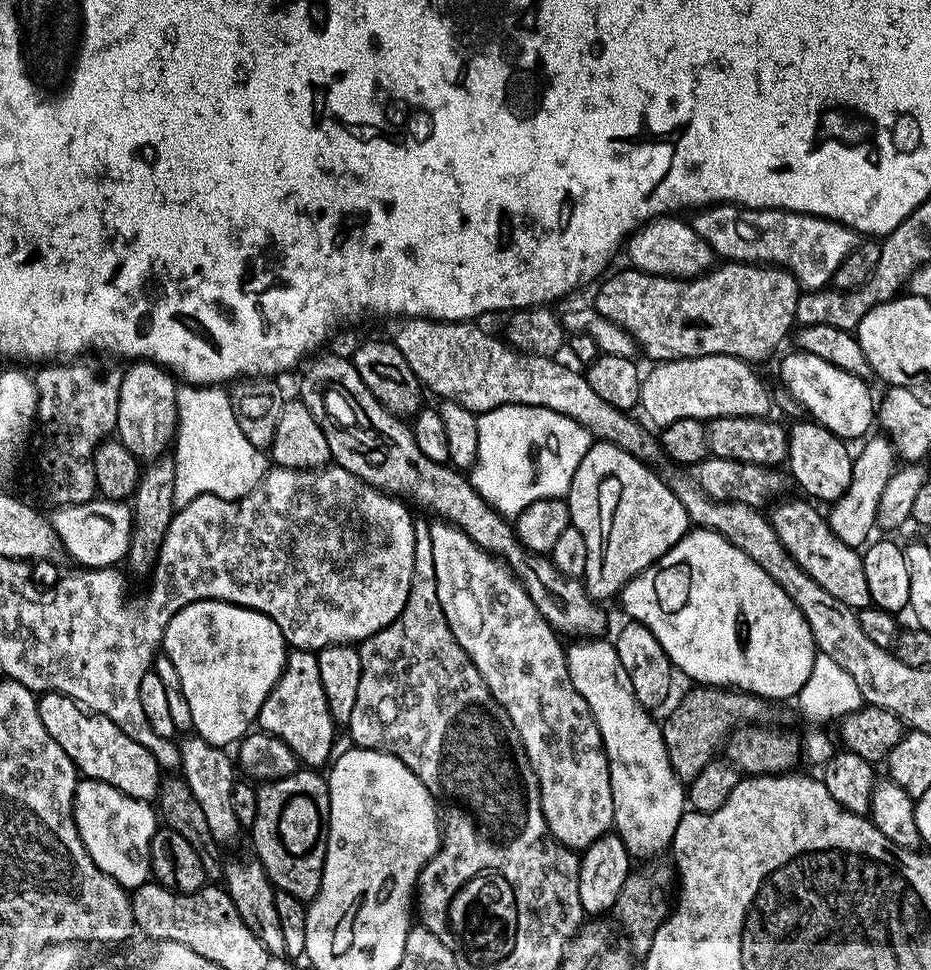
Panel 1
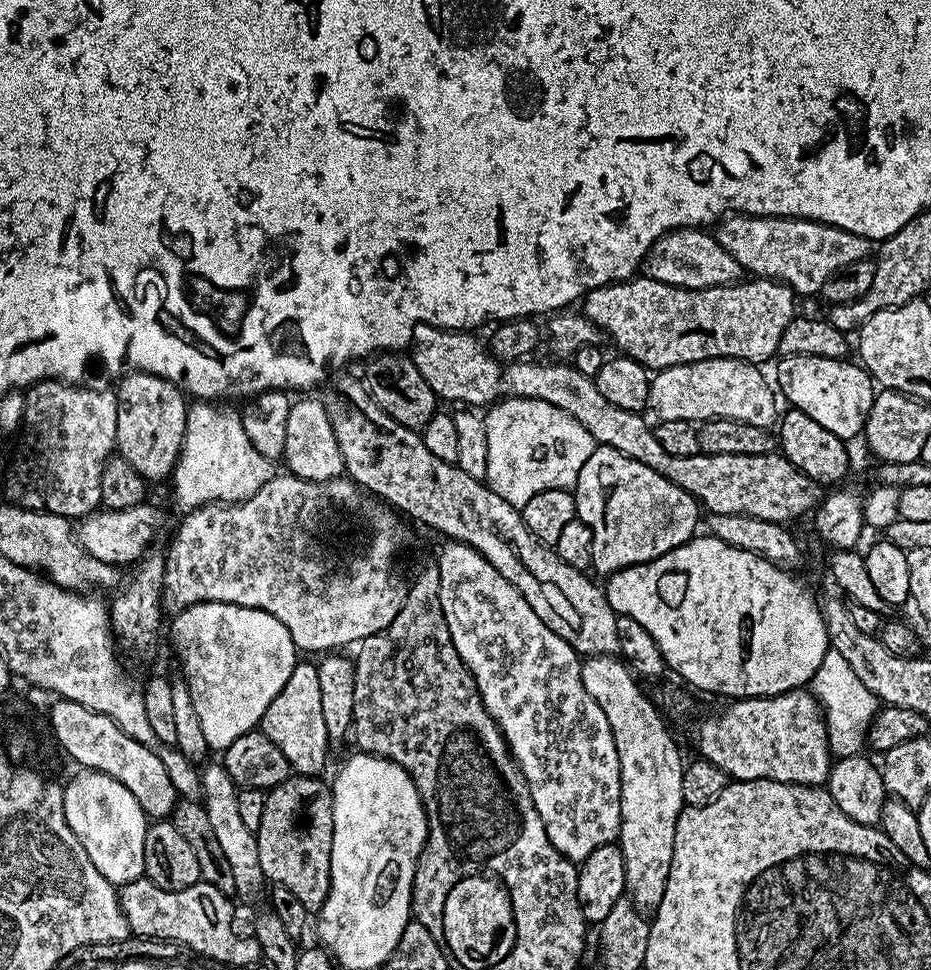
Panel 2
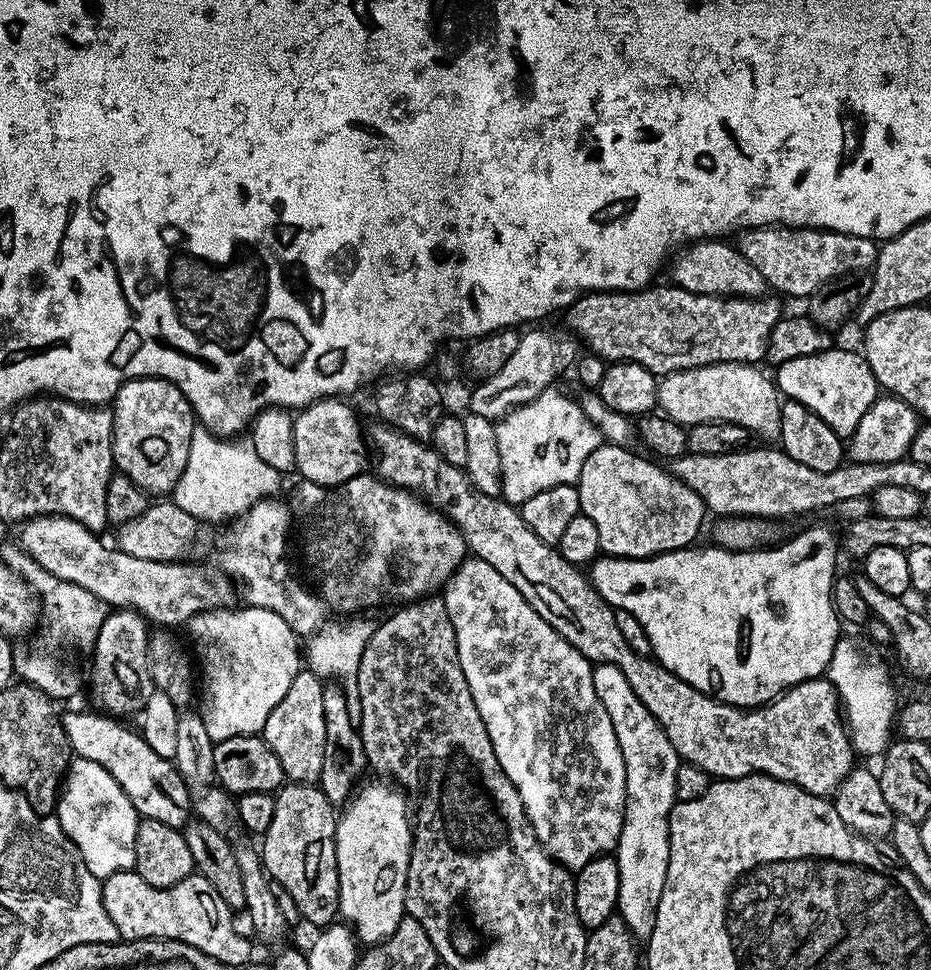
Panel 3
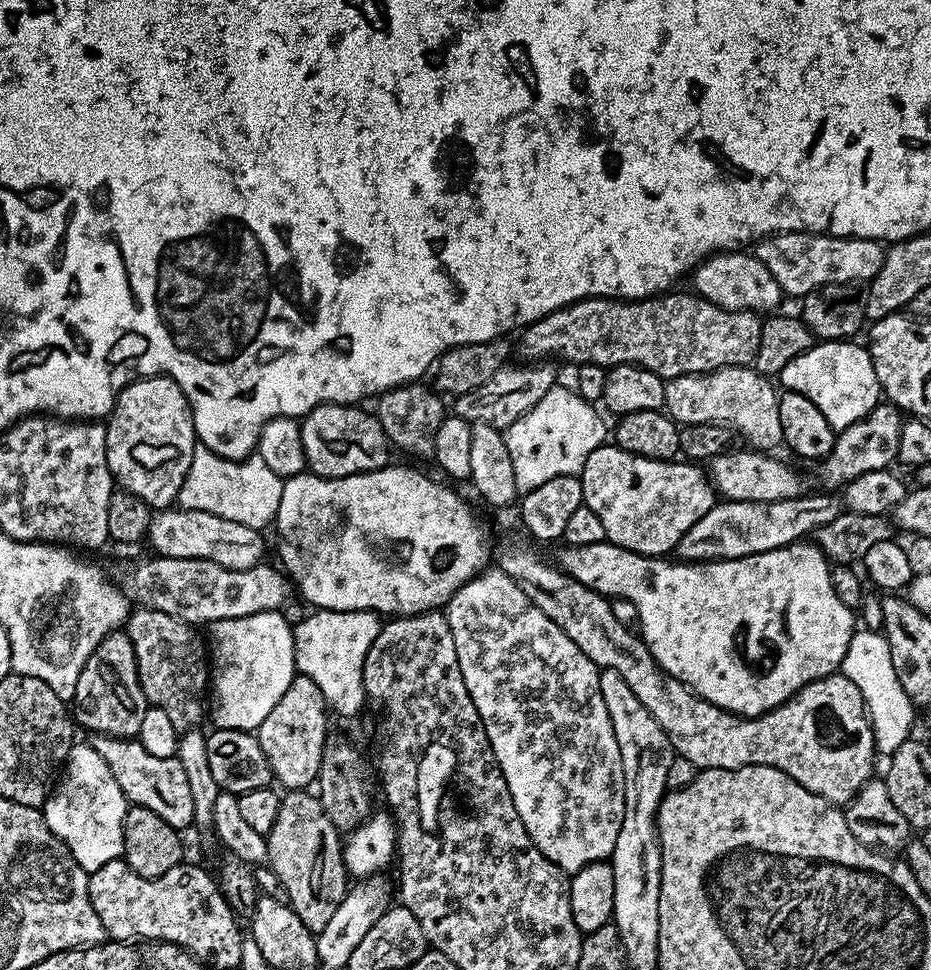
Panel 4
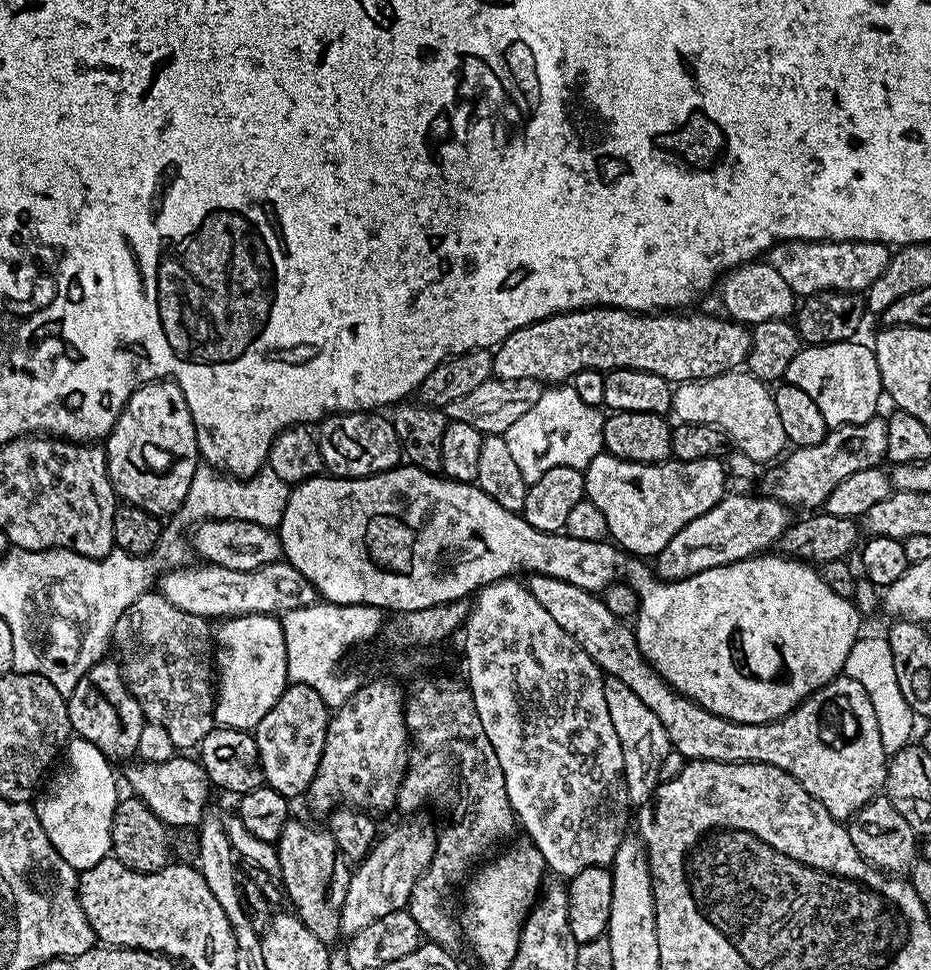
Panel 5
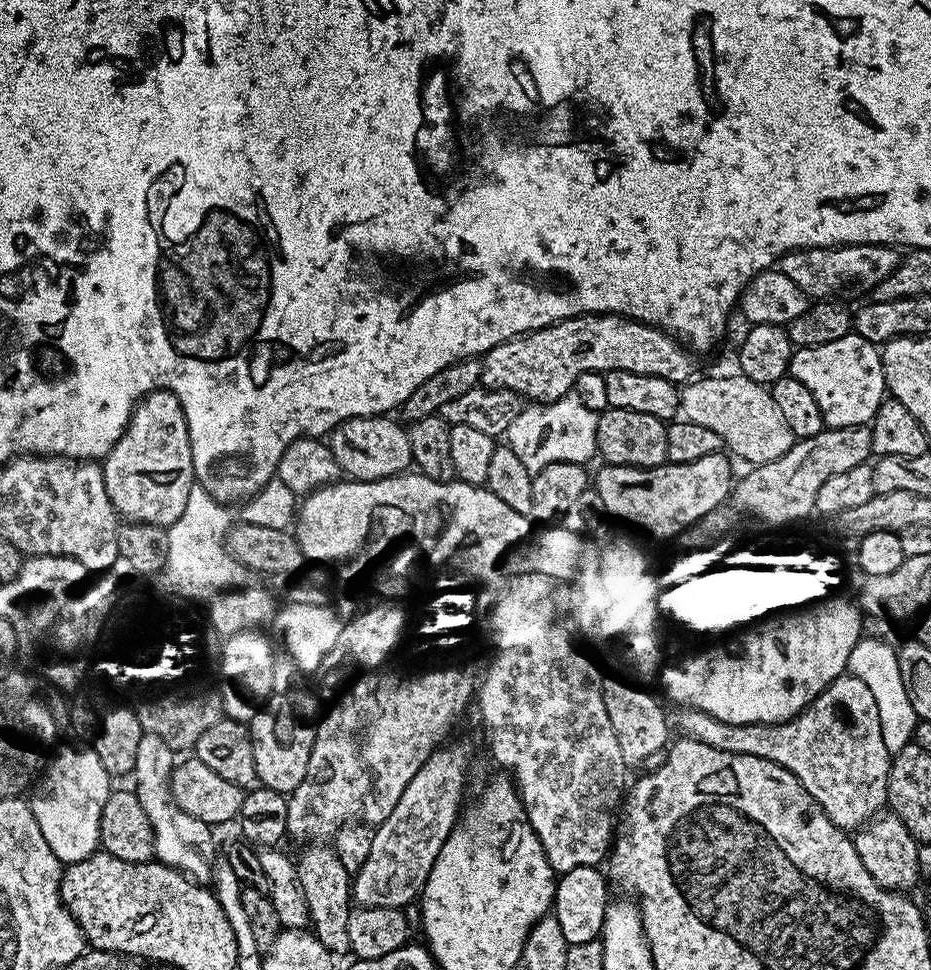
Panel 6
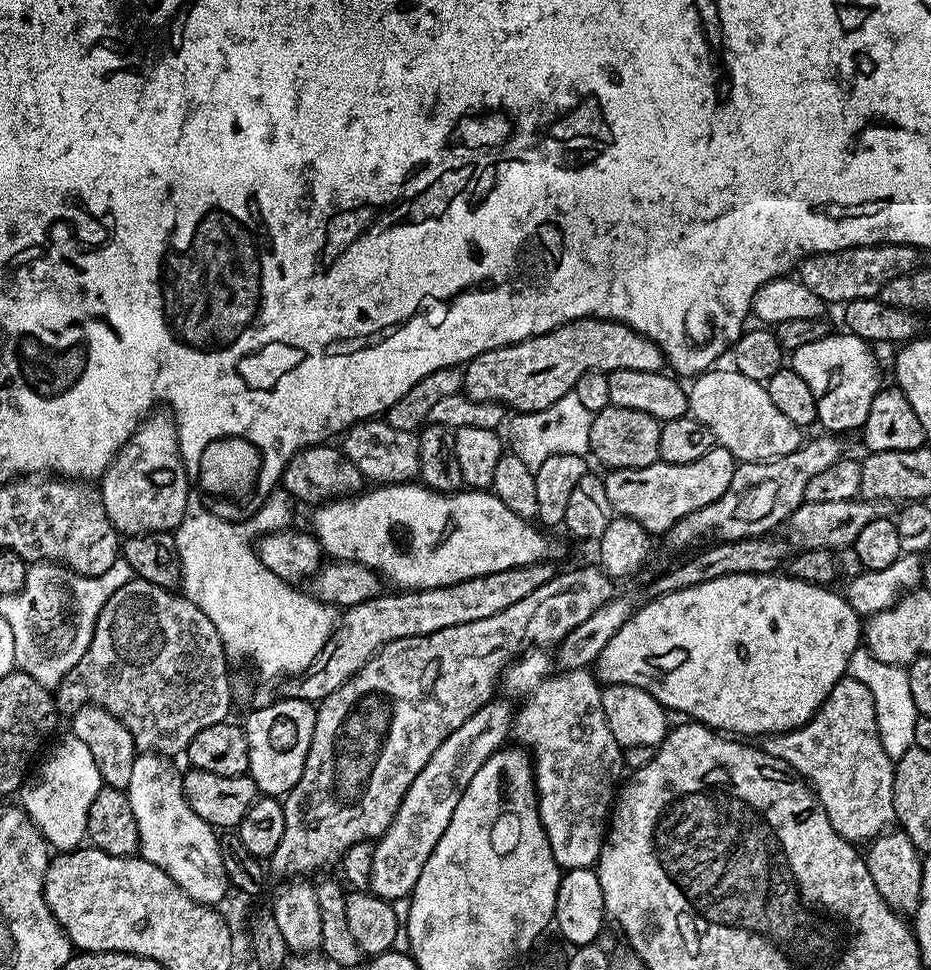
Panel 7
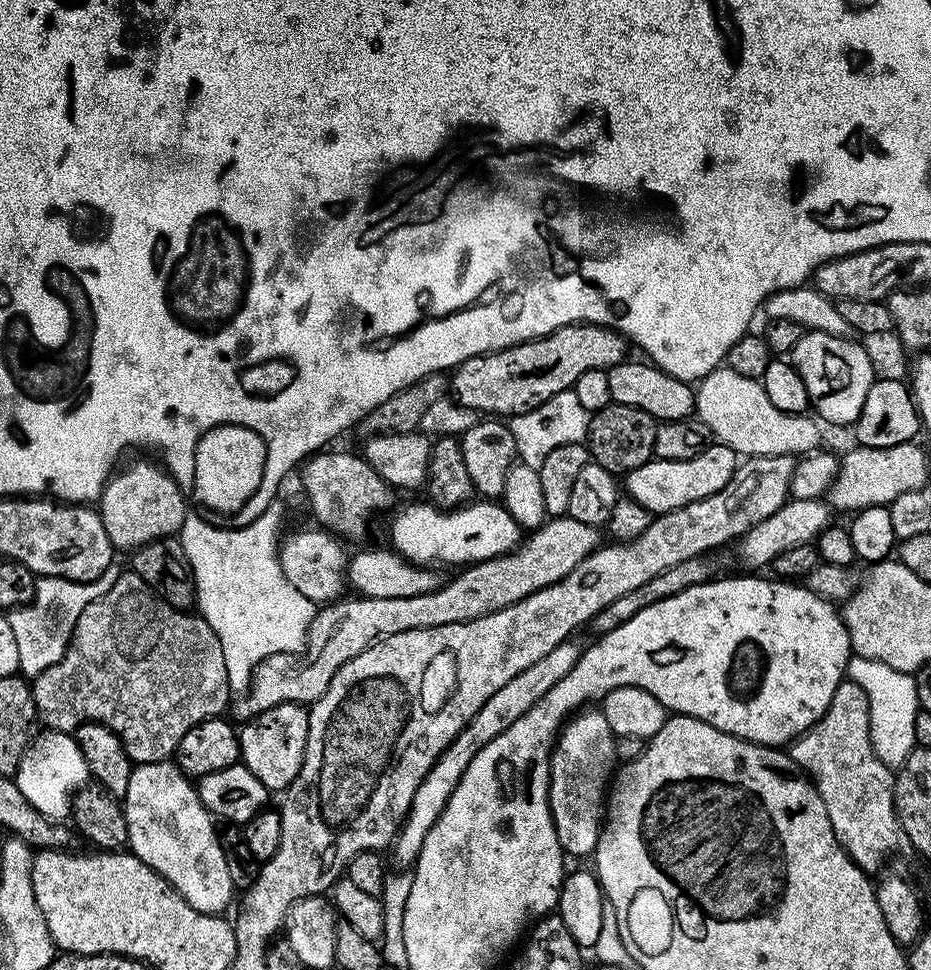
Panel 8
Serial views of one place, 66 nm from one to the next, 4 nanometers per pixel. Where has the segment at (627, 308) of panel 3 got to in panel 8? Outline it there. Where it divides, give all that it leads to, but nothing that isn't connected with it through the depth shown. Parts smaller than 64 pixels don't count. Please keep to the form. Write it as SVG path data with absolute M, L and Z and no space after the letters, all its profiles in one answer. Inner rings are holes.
M568 324L565 328L554 330L549 336L527 340L524 344L504 348L501 352L487 352L484 356L475 356L456 365L450 376L450 396L462 406L492 418L526 414L554 398L554 394L575 389L578 378L582 378L586 370L607 370L618 366L629 355L628 348L629 341L612 328L604 328L600 324Z

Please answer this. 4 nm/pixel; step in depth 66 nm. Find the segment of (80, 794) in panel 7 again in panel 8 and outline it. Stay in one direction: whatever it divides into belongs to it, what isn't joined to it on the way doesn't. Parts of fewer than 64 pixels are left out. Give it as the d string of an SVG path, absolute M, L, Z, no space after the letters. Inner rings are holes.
M44 730L33 735L14 779L18 790L22 790L22 796L36 810L46 818L64 822L69 819L73 811L74 797L85 784L89 783L90 777L86 758L75 735L71 732Z

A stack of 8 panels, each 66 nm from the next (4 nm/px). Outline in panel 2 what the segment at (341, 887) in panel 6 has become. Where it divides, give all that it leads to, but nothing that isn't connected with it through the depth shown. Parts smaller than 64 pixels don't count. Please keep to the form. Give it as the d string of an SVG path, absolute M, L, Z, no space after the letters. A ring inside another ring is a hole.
M299 774L289 775L286 782L282 782L278 786L267 789L266 792L266 810L262 812L262 822L256 831L256 841L258 842L258 862L262 866L265 877L272 884L278 886L286 886L286 890L290 890L296 897L302 901L302 906L306 906L310 910L319 910L326 902L328 891L330 890L330 846L334 838L334 818L332 817L332 790L327 783L323 784L323 779L314 776L302 776Z

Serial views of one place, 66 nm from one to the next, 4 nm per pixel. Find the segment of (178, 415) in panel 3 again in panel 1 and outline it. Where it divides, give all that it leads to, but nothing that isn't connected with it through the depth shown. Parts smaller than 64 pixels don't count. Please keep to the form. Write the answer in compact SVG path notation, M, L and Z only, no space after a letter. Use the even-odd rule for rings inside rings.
M136 362L129 372L122 375L118 398L118 418L115 435L141 462L151 462L165 455L173 447L176 438L176 390L177 381L160 365Z

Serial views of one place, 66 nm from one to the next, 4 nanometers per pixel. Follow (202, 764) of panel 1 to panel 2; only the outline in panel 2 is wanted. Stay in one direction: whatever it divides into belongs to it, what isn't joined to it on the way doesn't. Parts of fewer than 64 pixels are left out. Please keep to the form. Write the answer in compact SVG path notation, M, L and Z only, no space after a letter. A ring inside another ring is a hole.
M205 763L198 776L198 783L202 793L202 803L206 814L210 814L210 826L214 830L214 835L218 837L222 851L226 853L226 858L230 861L230 870L234 874L235 895L241 896L244 900L256 900L266 888L266 877L262 866L258 862L258 842L256 834L250 830L250 826L242 823L242 817L238 814L237 786L226 774L223 763Z

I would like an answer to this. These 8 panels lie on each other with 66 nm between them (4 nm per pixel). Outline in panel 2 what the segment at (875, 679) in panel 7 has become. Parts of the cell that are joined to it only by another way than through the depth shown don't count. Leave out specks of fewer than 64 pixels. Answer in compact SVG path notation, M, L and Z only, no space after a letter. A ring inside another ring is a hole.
M828 651L822 658L822 666L818 666L814 674L810 688L824 713L824 723L828 725L828 746L833 753L840 758L863 753L868 728L878 711L878 701L873 692L862 686L862 678L850 670L850 662L846 662L842 654Z

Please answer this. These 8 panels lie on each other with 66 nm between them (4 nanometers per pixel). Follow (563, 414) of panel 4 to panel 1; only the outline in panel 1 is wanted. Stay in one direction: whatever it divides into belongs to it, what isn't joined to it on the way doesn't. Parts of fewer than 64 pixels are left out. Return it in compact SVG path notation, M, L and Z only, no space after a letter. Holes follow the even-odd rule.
M504 404L501 408L479 413L476 421L478 454L476 463L470 469L470 479L476 493L487 502L489 508L495 508L505 518L515 518L519 512L526 510L526 506L530 506L530 502L538 502L542 498L567 497L574 474L594 443L594 437L588 429L549 408Z

